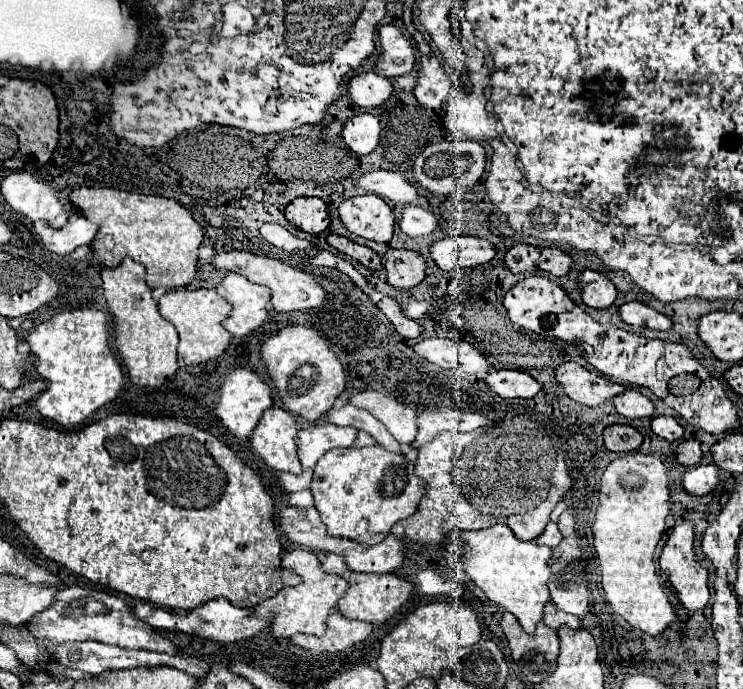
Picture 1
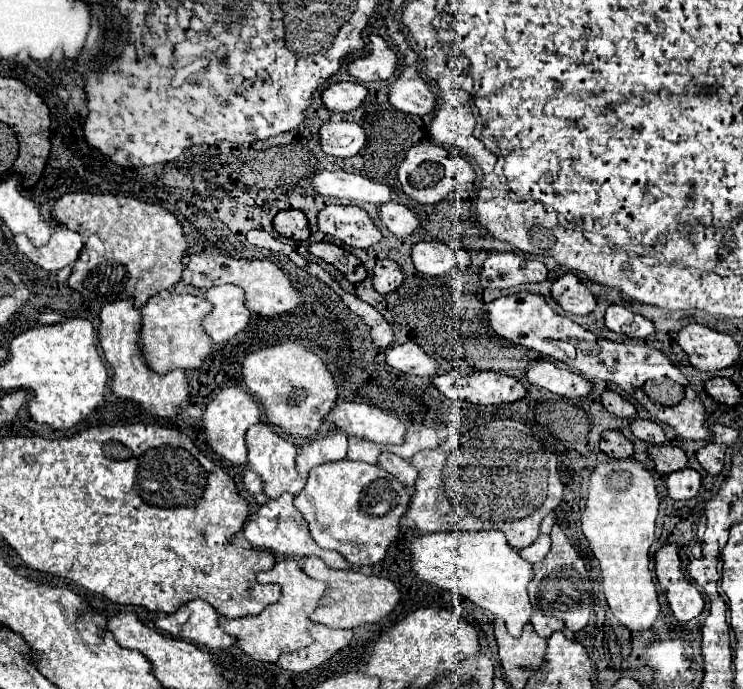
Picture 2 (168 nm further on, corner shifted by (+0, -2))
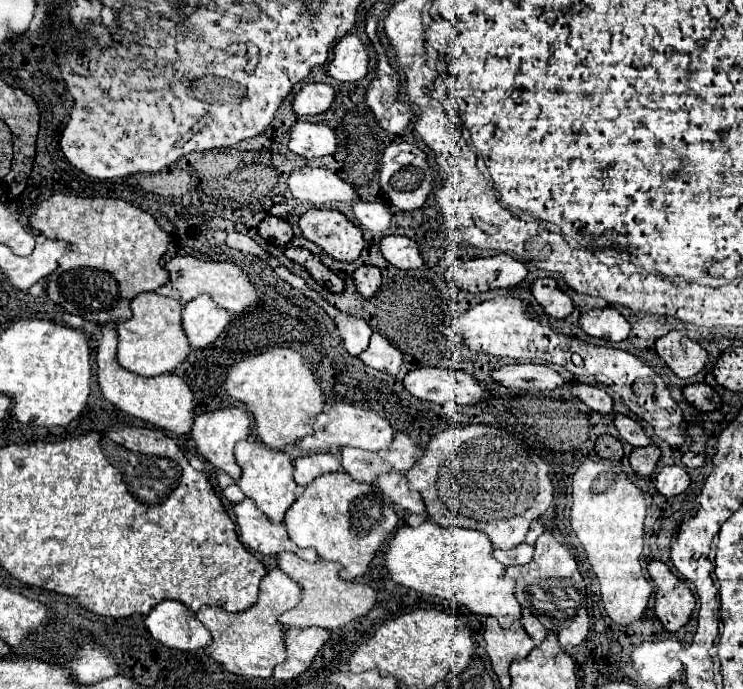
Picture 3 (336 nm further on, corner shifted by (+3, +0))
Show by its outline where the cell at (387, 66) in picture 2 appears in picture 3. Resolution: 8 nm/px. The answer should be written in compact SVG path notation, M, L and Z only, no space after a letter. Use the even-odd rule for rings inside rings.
M345 35L333 49L333 61L327 65L325 73L341 83L361 81L367 75L369 53L365 45L355 35Z

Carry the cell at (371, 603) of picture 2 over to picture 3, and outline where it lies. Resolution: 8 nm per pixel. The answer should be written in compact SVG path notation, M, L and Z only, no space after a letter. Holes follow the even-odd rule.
M279 553L277 555L277 567L283 573L287 573L293 581L297 581L297 585L301 585L301 589L303 589L299 605L281 613L279 621L283 627L337 629L337 627L345 627L347 623L351 623L357 617L367 615L367 611L375 605L375 597L377 597L375 591L369 585L343 581L339 577L339 565L337 563L331 563L331 561L309 563L309 561L299 559L293 553Z

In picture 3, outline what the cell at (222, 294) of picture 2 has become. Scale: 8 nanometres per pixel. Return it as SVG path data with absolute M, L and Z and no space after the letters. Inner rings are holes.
M199 295L193 301L185 303L181 317L191 349L211 345L231 321L229 311L225 313L225 309L215 305L209 295Z

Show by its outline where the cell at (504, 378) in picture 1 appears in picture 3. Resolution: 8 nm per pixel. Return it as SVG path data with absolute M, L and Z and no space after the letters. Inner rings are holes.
M437 367L413 369L403 377L403 387L417 399L447 403L453 401L457 405L473 405L481 399L487 399L487 391L477 383L471 375L461 371L447 371Z

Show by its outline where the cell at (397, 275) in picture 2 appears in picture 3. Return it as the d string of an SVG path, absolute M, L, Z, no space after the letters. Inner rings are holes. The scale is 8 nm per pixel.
M373 265L357 267L351 277L353 277L355 289L361 297L373 297L375 291L379 289L379 285L381 285L381 271Z

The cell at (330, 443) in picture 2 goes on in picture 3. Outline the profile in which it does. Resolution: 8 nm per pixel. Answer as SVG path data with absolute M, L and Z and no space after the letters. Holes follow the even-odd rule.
M309 453L295 461L295 483L309 485L317 475L333 473L339 467L339 459L333 453Z

